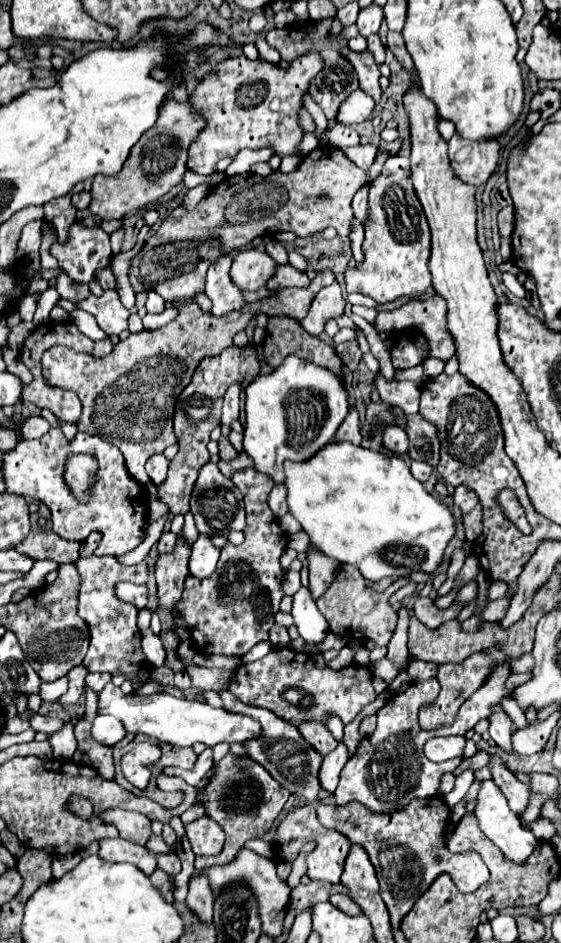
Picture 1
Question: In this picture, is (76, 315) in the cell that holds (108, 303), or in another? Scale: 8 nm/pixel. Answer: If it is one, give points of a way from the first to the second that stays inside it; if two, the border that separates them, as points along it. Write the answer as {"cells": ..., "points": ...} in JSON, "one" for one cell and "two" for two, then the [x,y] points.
{"cells":"two","points":[[78,309],[84,310],[85,312],[92,314],[95,317],[97,324],[99,324],[99,326],[104,330],[104,333],[107,333],[109,337]]}

